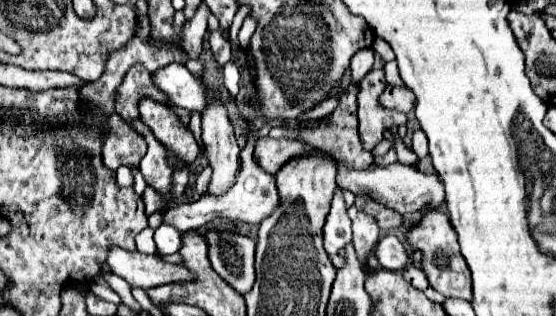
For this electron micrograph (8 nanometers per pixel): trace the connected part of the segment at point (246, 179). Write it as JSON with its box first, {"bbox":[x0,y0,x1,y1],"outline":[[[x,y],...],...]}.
{"bbox":[163,118,285,231],"outline":[[[280,118],[267,122],[260,130],[254,132],[247,140],[244,148],[240,153],[241,158],[241,173],[237,177],[237,183],[219,197],[201,197],[195,203],[183,203],[177,207],[171,207],[165,211],[163,215],[163,223],[175,225],[179,231],[189,231],[189,229],[199,229],[201,225],[213,221],[213,219],[235,219],[235,221],[243,221],[243,223],[251,223],[251,225],[259,225],[263,221],[263,217],[269,217],[271,211],[275,211],[275,205],[279,205],[277,201],[276,181],[273,175],[265,173],[255,161],[253,161],[253,152],[256,142],[264,137],[267,137],[269,131],[275,127],[282,127],[285,120]]]}

